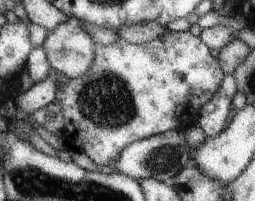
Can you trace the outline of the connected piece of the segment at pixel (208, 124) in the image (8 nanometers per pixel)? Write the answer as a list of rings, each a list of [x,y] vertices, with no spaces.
[[[225,74],[217,92],[207,103],[200,106],[197,123],[206,137],[220,136],[228,128],[231,100],[237,94],[237,88],[234,76]]]

